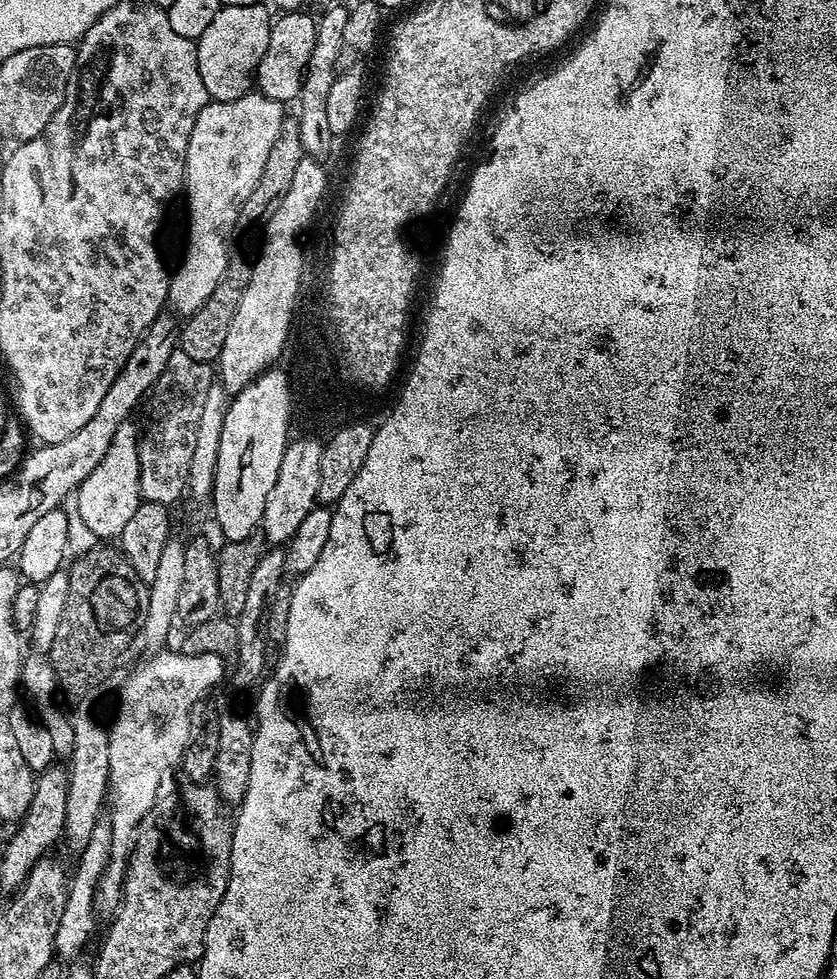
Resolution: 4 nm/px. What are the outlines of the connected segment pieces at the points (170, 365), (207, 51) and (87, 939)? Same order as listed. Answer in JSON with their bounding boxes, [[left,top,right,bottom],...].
[[138,350,214,506],[196,2,273,100],[55,822,112,961]]

